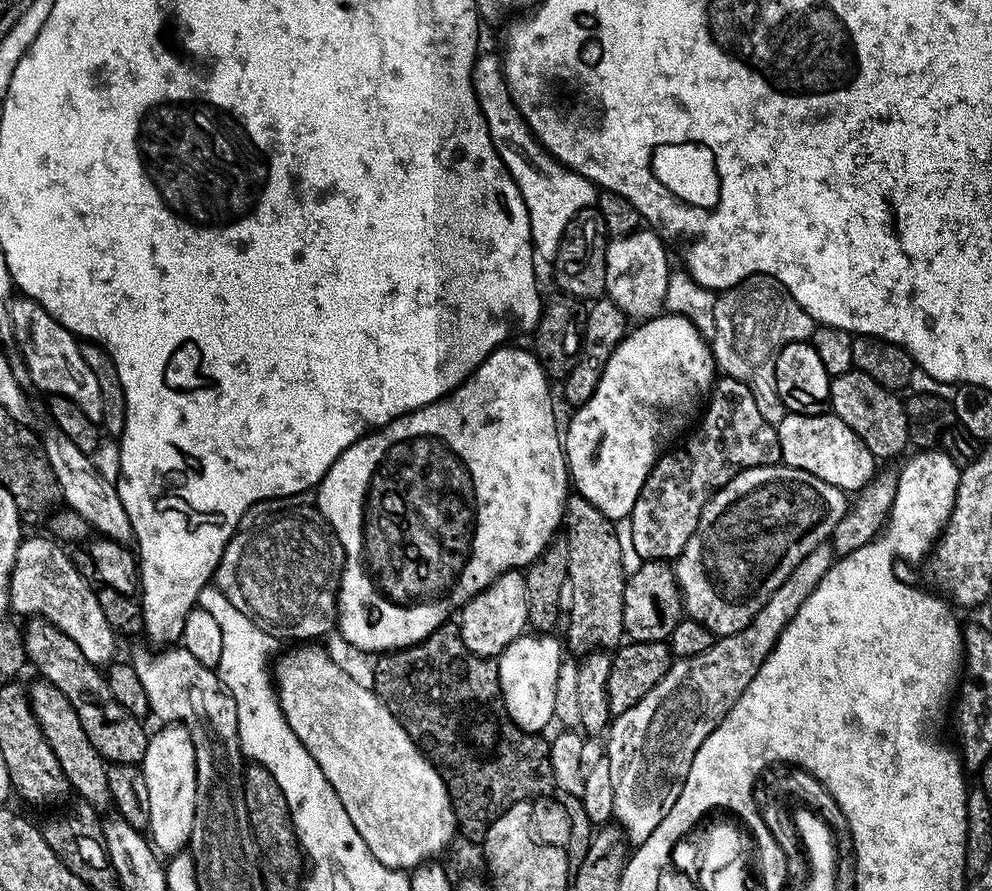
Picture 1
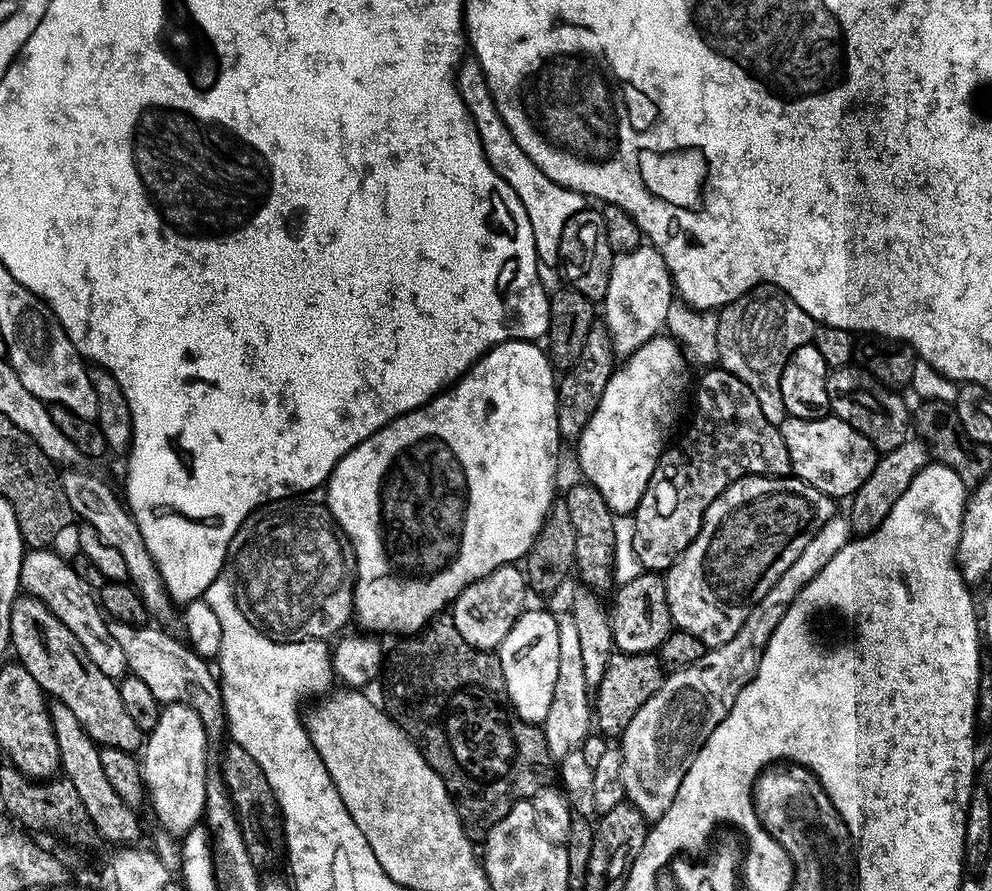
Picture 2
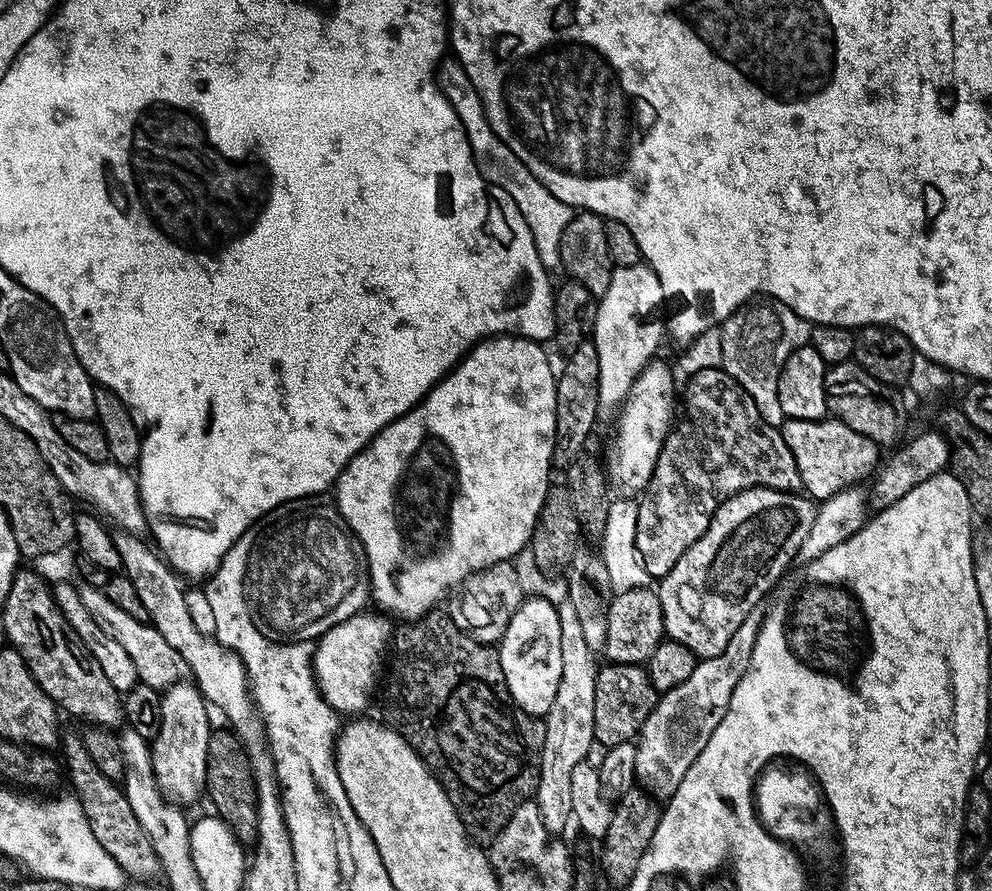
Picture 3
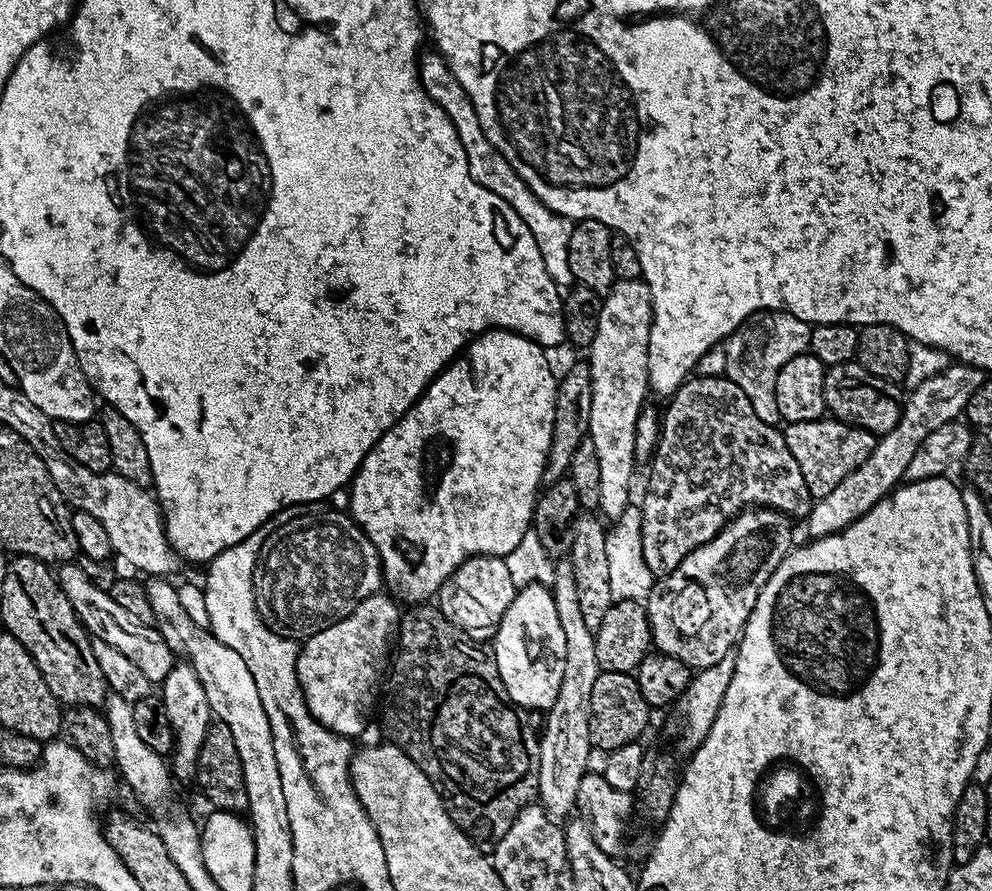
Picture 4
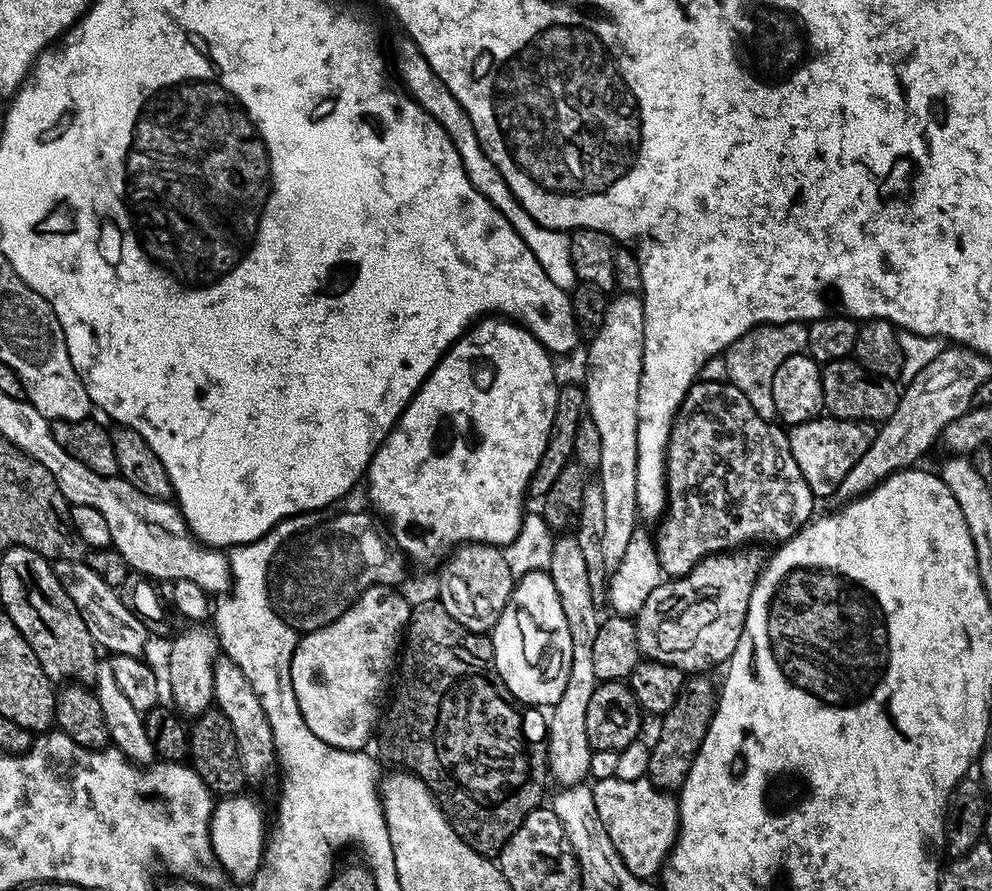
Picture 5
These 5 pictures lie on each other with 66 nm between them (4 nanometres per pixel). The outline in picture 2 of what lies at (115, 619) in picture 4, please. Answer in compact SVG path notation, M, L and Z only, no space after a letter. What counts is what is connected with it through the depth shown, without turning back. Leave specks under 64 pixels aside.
M109 623L108 629L122 646L122 654L126 654L128 672L142 678L154 698L160 700L161 705L189 704L202 720L202 726L208 732L209 741L216 739L226 732L226 717L224 715L224 697L217 677L207 668L205 657L196 655L183 639L175 640L168 632L159 632L156 626L136 628L133 624Z

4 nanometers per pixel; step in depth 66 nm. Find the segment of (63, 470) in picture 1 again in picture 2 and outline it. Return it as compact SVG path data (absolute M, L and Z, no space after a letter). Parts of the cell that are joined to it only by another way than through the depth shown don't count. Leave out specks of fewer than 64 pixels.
M80 470L65 471L62 476L66 498L72 507L73 517L94 526L94 530L98 530L98 534L102 534L102 542L110 542L110 546L114 546L114 550L118 550L118 554L122 554L122 558L126 562L128 580L142 598L149 617L153 621L170 619L172 608L174 609L173 598L162 582L162 574L158 570L158 566L154 566L154 558L150 558L150 550L146 550L146 542L142 538L138 526L132 521L131 512L128 511L125 503L112 493L110 485L91 476L88 472L76 471Z

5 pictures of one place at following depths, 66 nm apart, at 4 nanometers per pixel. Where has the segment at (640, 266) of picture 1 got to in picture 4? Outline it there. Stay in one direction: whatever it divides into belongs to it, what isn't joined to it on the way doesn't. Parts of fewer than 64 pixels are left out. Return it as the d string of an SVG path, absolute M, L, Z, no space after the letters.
M617 279L603 297L598 326L587 349L586 363L592 374L594 406L590 410L588 436L598 450L600 485L599 515L605 521L615 522L630 506L628 483L636 468L636 423L645 407L644 395L649 395L648 343L652 330L652 299L643 279Z

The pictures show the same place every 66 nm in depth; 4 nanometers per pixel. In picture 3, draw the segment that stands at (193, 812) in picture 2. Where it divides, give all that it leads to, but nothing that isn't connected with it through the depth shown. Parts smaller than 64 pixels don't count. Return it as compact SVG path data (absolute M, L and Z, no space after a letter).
M177 682L163 689L162 726L158 738L151 741L153 770L161 791L177 806L192 804L205 795L206 746L210 742L213 725L208 725L209 705L192 682Z

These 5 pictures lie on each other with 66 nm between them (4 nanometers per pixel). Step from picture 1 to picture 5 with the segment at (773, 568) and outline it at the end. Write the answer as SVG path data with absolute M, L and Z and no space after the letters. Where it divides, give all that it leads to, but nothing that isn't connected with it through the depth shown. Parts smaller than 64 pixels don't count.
M725 550L715 556L708 556L694 566L690 574L665 579L646 598L634 617L636 647L639 655L649 661L676 667L685 674L704 674L707 668L727 665L738 646L738 638L746 622L746 610L750 606L750 594L762 571L762 556L756 552Z

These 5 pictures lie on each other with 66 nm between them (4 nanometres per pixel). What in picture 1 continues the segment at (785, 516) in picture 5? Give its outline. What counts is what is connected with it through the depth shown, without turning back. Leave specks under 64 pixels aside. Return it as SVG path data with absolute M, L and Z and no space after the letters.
M717 379L707 397L703 412L699 417L700 429L689 438L688 445L670 453L669 456L662 457L653 466L652 473L643 477L644 485L638 502L634 502L634 510L630 517L634 550L638 550L641 561L675 561L676 557L682 554L688 539L694 534L708 499L716 495L721 488L733 483L740 469L757 468L759 464L781 463L776 429L766 422L766 418L762 418L761 412L758 411L758 402L754 402L754 394L750 394L748 387L740 380Z

